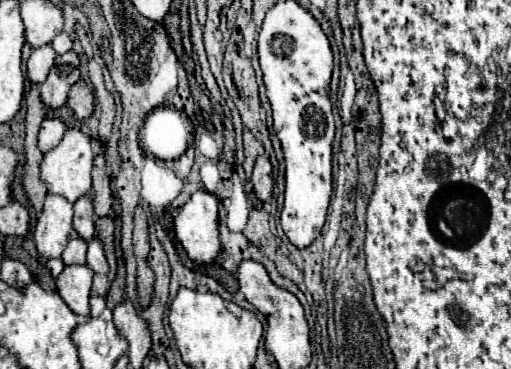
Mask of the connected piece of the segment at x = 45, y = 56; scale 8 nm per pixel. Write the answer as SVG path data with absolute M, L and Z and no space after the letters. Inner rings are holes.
M45 44L41 48L33 48L31 56L29 56L29 62L27 62L27 76L31 82L37 82L41 84L49 70L53 68L53 62L55 62L55 50L51 44Z

